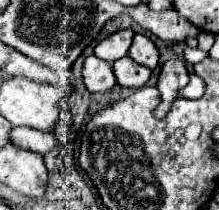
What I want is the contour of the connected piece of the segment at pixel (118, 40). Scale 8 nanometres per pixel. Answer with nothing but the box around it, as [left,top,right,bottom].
[94,30,134,62]

